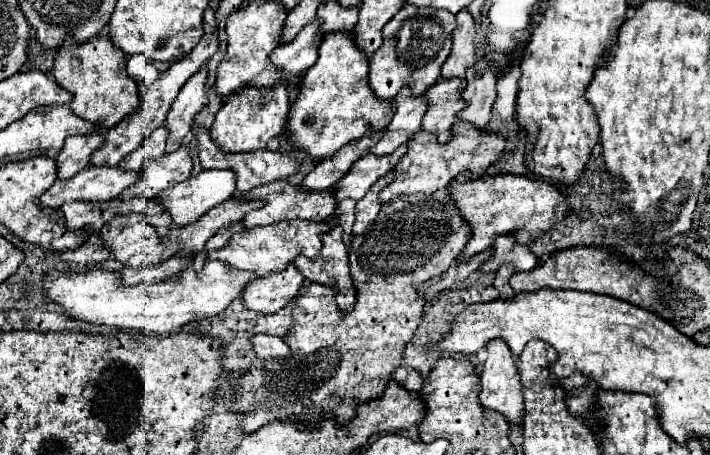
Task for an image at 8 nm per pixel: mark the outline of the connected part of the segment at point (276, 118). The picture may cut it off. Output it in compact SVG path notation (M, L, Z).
M278 84L270 88L248 86L234 92L228 98L228 102L220 108L210 128L210 136L224 152L266 150L268 142L284 132L288 110L290 110L290 98L286 92L286 84Z

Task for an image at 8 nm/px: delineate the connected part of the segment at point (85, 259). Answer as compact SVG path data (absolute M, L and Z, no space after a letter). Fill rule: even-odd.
M94 232L94 234L90 234L90 238L78 250L60 252L58 258L62 262L74 262L78 268L84 268L84 266L92 266L92 264L98 264L98 262L106 260L108 258L108 250L100 244L98 232Z

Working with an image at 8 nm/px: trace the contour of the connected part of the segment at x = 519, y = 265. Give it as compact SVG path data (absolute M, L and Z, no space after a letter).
M496 238L492 244L492 256L478 268L480 272L496 272L502 264L512 264L518 272L526 272L536 266L536 256L528 246L514 242L514 238Z

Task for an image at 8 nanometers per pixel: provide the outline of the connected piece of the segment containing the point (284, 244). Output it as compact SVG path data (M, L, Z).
M338 216L328 218L326 222L318 222L312 226L312 222L292 222L292 224L274 224L274 226L260 226L254 230L238 232L230 238L230 242L220 250L210 250L210 260L222 260L232 268L238 270L252 270L256 276L266 276L270 272L282 272L296 256L304 254L306 258L314 258L322 250L322 234L334 228Z

